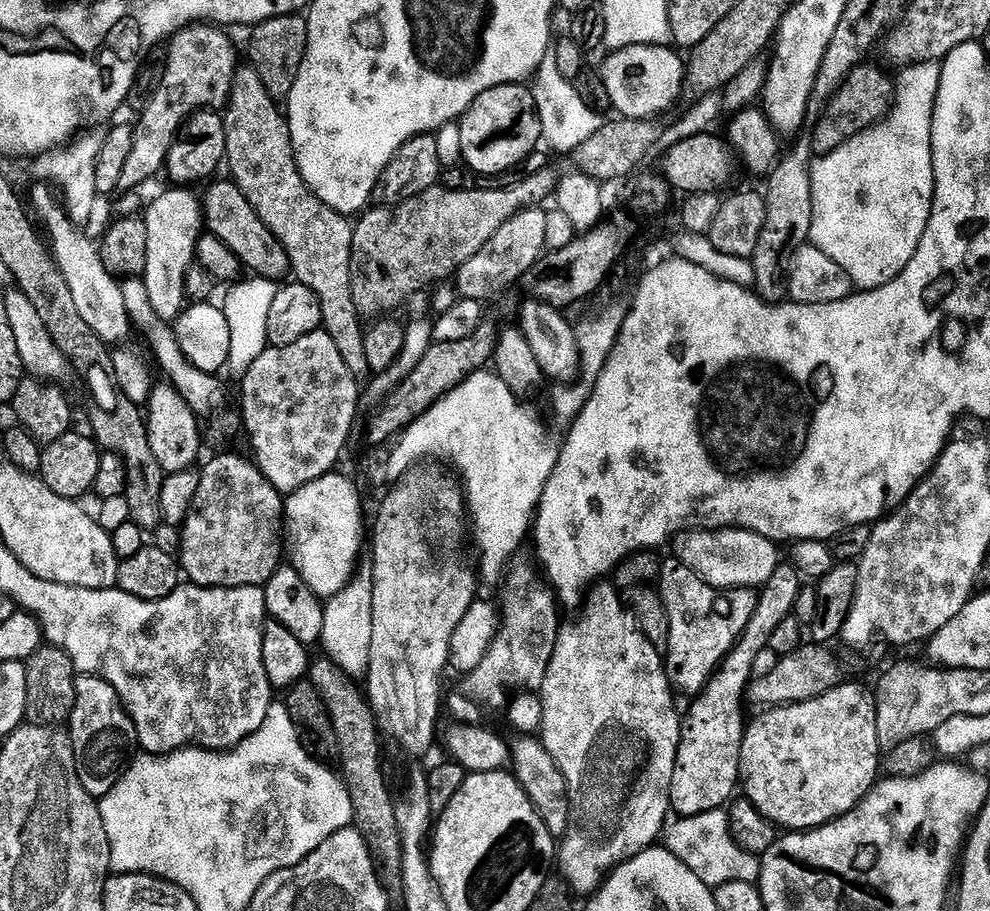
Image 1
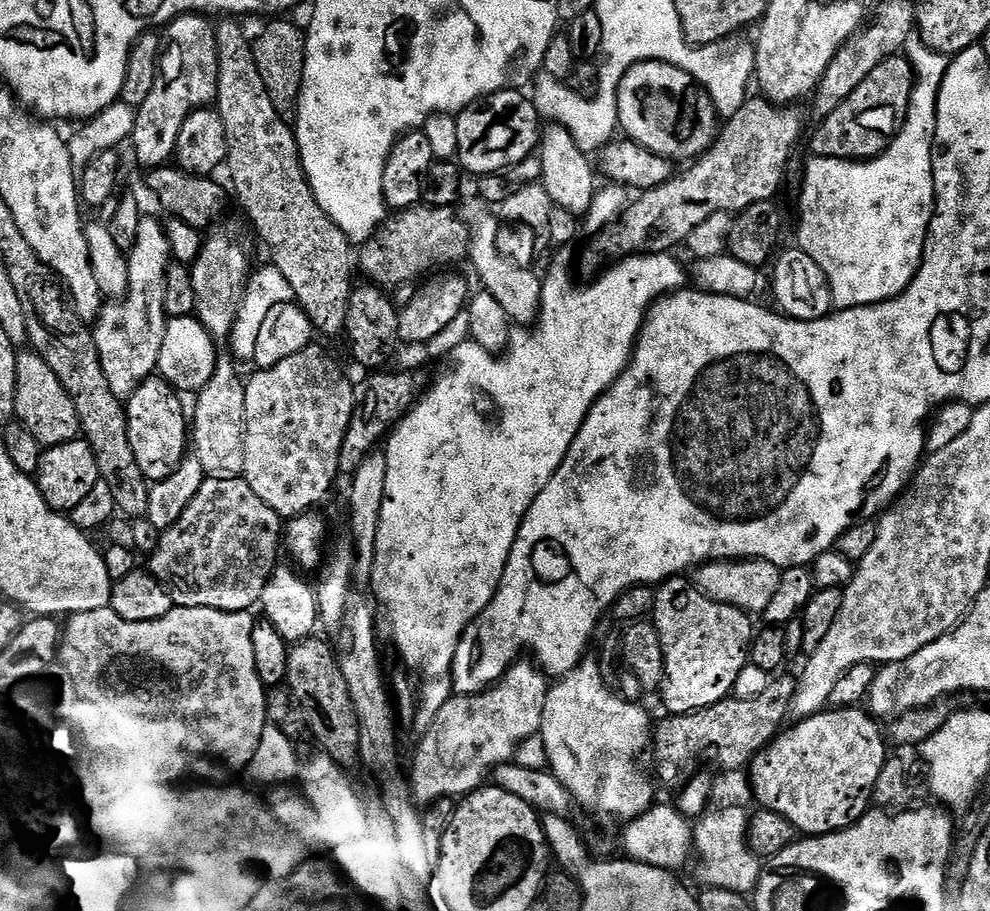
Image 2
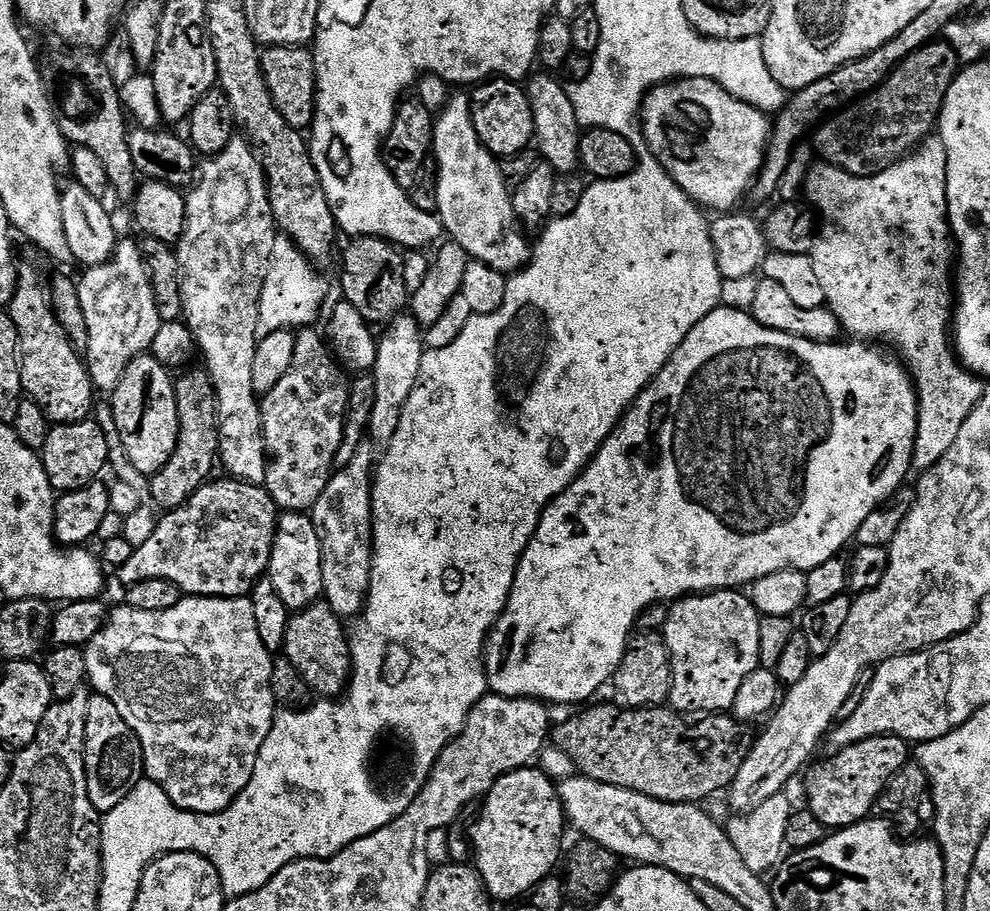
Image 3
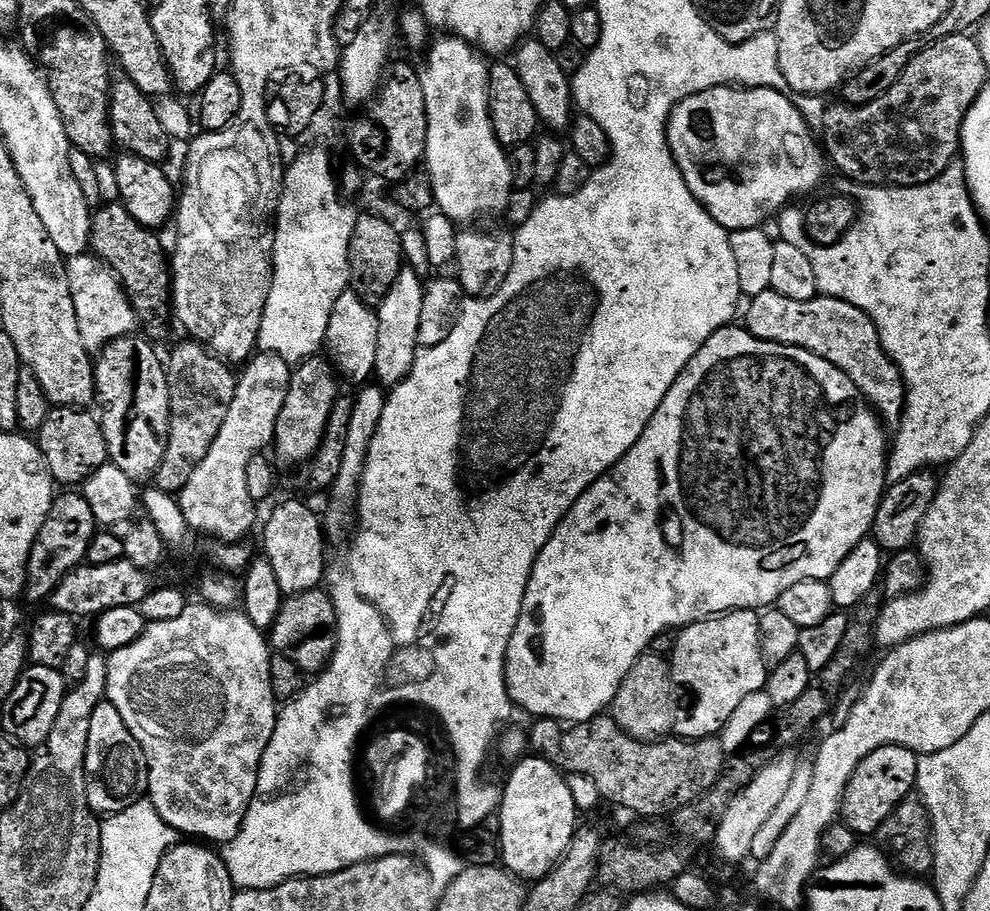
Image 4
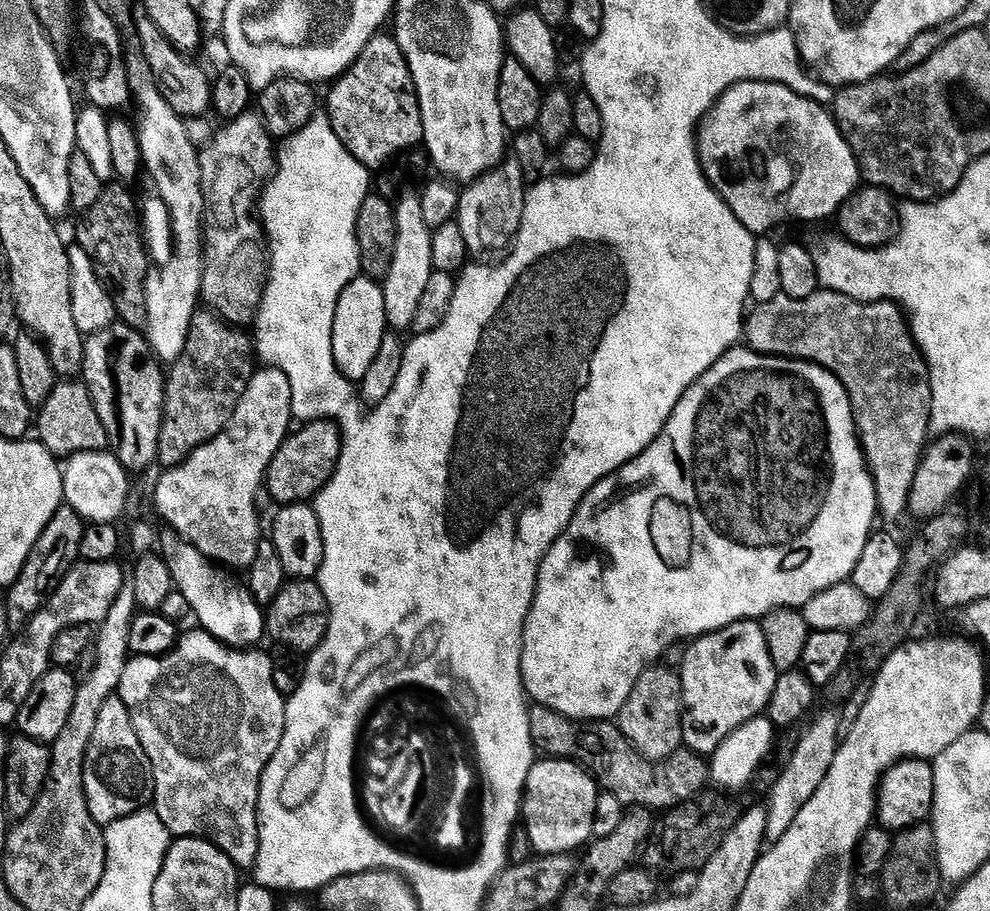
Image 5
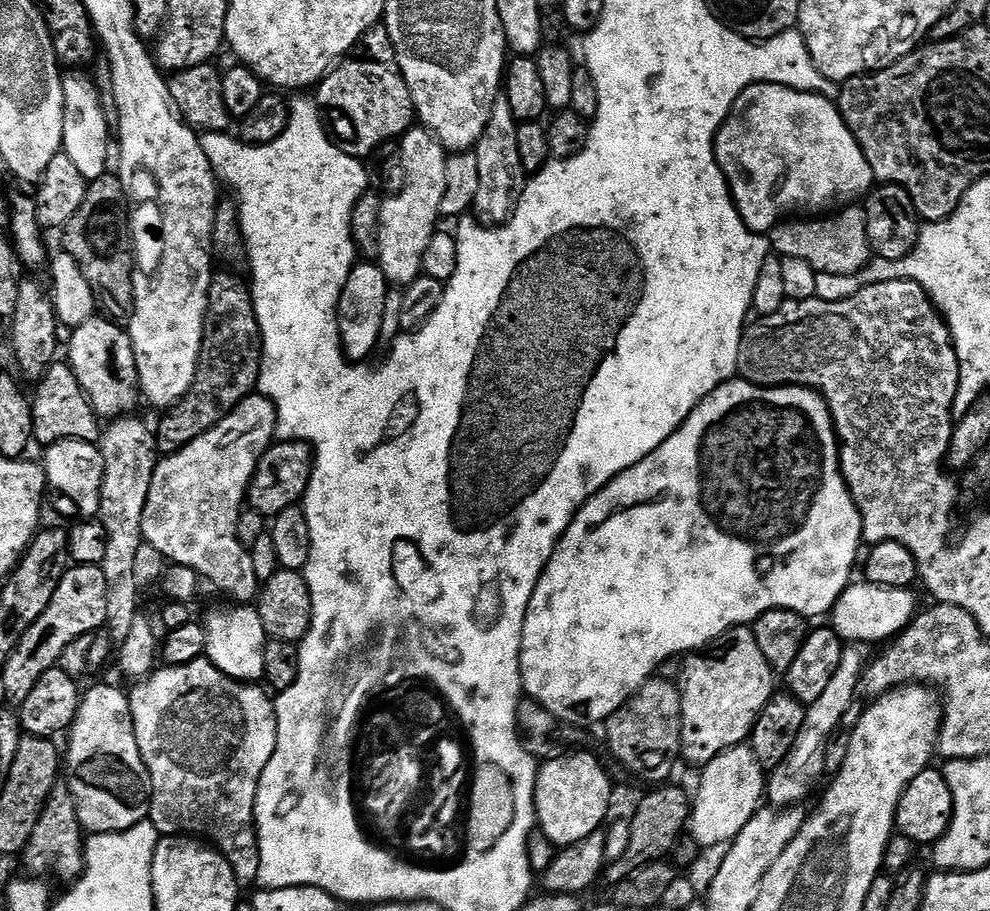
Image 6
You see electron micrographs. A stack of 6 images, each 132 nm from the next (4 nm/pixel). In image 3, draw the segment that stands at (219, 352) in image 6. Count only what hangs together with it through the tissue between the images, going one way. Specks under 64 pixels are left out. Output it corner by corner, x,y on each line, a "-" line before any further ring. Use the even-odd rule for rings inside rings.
203,367
193,372
181,371
175,377
176,401
178,402
178,446
170,454
170,462
151,476
150,494
157,509
180,508
203,484
213,479
212,471
218,468
220,454
220,423
218,422
218,394
214,382

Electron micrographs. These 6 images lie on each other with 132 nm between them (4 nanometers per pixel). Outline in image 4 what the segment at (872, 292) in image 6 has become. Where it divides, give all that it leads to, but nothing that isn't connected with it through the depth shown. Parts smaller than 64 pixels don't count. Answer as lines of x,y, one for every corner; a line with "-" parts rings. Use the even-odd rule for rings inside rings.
773,290
751,297
749,304
752,305
748,308
746,327
753,336
804,348
830,361
851,378
885,425
899,425
904,415
906,385
900,367
888,357
888,351
880,344
876,325
865,312
844,300
835,300
833,296
820,294
810,301
791,301

